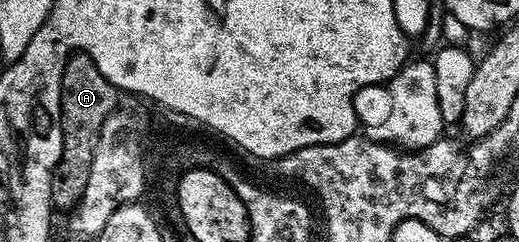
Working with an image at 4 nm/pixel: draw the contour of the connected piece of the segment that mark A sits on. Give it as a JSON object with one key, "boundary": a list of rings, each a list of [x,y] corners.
{"boundary":[[[74,52],[65,60],[61,71],[61,96],[59,99],[59,133],[61,155],[53,168],[51,200],[59,211],[72,211],[87,188],[87,175],[91,173],[91,160],[95,160],[95,148],[107,116],[118,109],[119,91],[112,86],[87,55]]]}

